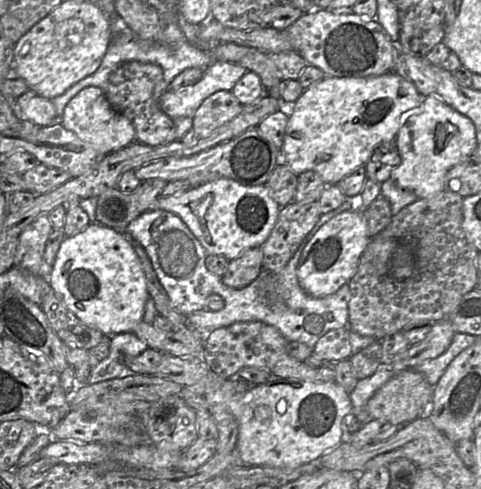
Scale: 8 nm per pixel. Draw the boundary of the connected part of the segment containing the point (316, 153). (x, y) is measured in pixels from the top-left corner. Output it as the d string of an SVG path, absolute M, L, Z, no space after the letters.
M389 72L380 76L371 77L328 77L325 76L321 80L312 83L303 91L301 96L292 105L292 112L289 116L285 130L285 136L282 147L284 164L286 164L296 175L302 172L312 170L318 173L326 184L338 184L344 177L351 174L356 168L365 166L371 158L373 152L382 144L394 142L396 134L401 127L401 119L403 120L410 111L418 107L423 102L423 96L418 92L413 82L406 76L401 76L396 72Z

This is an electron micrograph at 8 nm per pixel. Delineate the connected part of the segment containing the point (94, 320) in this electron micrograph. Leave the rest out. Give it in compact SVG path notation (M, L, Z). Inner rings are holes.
M90 223L79 233L63 240L53 264L50 285L80 321L105 335L133 332L135 326L143 321L145 304L149 299L145 274L130 244L121 232L97 223Z

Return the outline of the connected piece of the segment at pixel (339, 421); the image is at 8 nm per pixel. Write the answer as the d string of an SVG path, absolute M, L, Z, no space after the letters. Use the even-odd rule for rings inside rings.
M289 378L266 384L251 385L245 395L229 407L239 422L236 449L245 465L295 469L320 458L340 443L349 442L344 419L353 413L349 393L336 382L312 382Z

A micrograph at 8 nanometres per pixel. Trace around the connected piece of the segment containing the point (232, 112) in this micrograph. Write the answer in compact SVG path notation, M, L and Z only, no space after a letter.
M219 91L206 98L196 110L192 130L198 139L206 138L216 128L236 117L242 105L231 91Z

